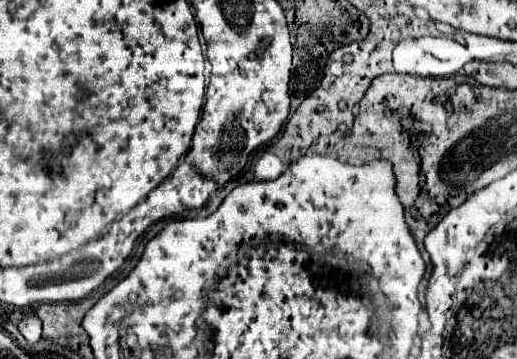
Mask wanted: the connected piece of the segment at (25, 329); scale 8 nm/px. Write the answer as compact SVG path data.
M35 315L33 317L25 317L19 323L19 331L27 339L27 343L37 343L41 339L41 321Z

